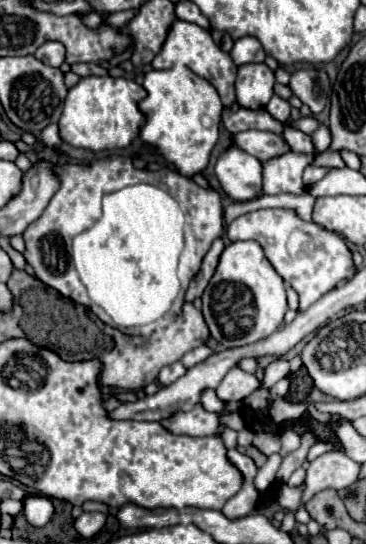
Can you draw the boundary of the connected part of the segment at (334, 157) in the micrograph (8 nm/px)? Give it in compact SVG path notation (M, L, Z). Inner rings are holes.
M324 152L319 154L311 164L311 166L325 166L330 170L332 169L341 169L345 167L345 163L343 162L339 152Z

